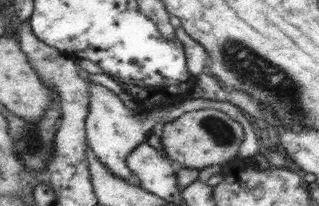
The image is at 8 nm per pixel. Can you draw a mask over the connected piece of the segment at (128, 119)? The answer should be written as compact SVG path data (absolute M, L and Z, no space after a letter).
M82 68L78 70L78 74L82 76L83 79L87 79L90 83L90 105L89 115L85 119L85 132L87 132L87 142L88 147L93 150L96 158L107 167L108 171L115 175L115 177L123 178L131 183L136 183L134 179L135 176L131 174L131 170L127 168L126 159L129 157L130 153L141 143L145 143L148 140L148 133L151 129L156 128L157 125L165 125L172 120L179 118L187 112L200 111L205 109L215 109L224 112L229 115L233 121L237 121L242 126L245 139L253 139L255 141L255 132L252 127L247 127L247 123L241 123L241 119L246 119L242 114L242 111L231 103L233 101L213 101L209 99L201 99L198 96L191 97L185 101L177 102L173 106L168 106L167 108L152 113L141 113L137 110L129 110L123 101L119 99L117 94L114 94L111 90L105 86L89 80L89 72L83 70Z

